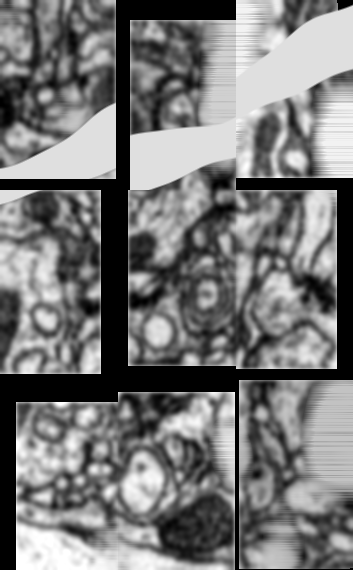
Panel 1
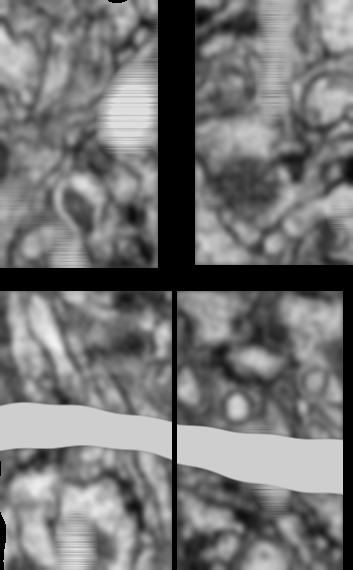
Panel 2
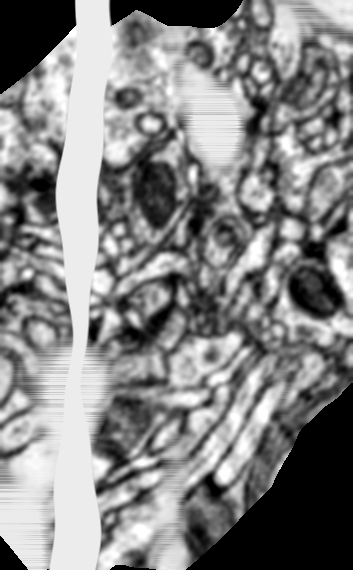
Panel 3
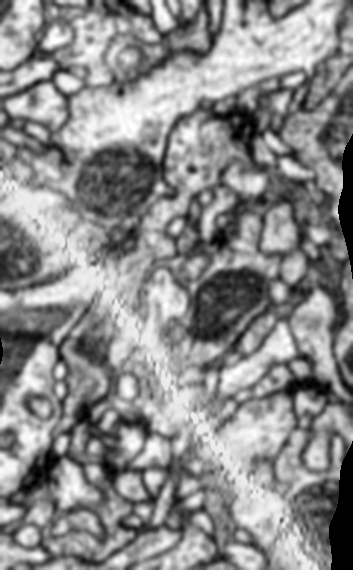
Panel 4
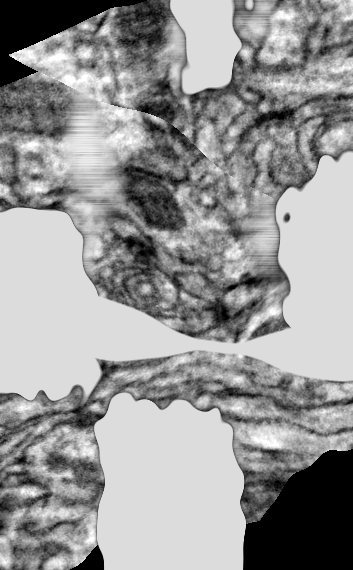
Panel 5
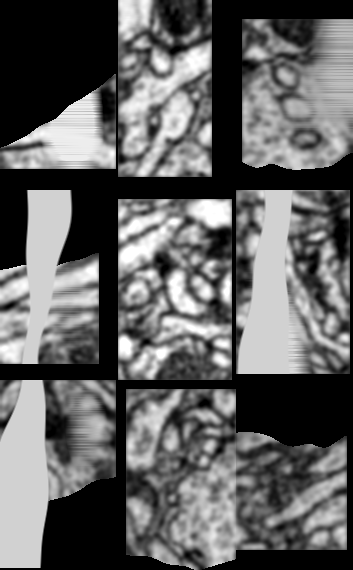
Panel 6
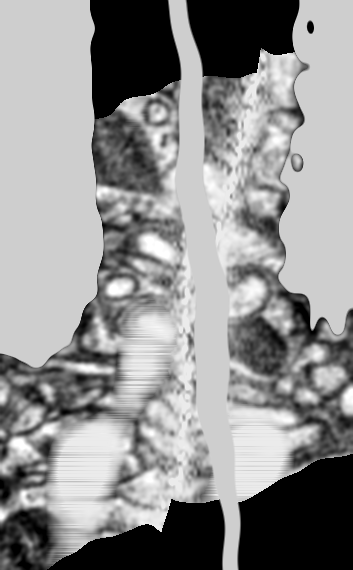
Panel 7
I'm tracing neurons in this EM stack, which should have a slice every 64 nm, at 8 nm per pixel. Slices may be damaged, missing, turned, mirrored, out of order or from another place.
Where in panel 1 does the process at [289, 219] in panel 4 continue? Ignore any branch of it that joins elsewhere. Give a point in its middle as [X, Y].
[243, 232]

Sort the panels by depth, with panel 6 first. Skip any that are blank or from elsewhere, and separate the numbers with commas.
6, 3, 5, 1, 2, 7, 4

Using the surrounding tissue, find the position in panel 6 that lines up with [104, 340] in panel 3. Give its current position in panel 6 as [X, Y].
[314, 254]

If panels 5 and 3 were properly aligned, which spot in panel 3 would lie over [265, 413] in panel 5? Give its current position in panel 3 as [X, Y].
[257, 384]

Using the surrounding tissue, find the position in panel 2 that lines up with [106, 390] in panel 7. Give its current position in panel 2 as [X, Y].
[149, 492]

